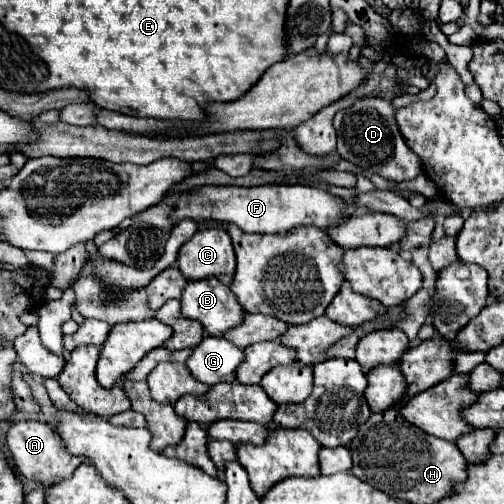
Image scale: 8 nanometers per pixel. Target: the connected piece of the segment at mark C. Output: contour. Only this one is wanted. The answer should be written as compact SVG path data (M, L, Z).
M203 228L179 248L179 270L187 280L235 272L235 252L225 228Z

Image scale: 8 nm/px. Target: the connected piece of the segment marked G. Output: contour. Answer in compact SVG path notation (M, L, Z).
M205 336L187 358L185 366L191 376L207 386L219 382L233 382L235 368L243 362L245 354L241 348L229 344L221 336Z

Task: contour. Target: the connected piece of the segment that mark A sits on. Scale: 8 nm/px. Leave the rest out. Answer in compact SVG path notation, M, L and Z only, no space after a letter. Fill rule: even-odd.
M37 420L15 422L7 432L7 446L9 446L9 452L13 454L13 460L19 472L27 480L35 480L37 484L43 484L43 486L53 486L63 478L69 478L79 466L79 456L69 454L59 434L53 432L53 428L45 422L37 422Z

